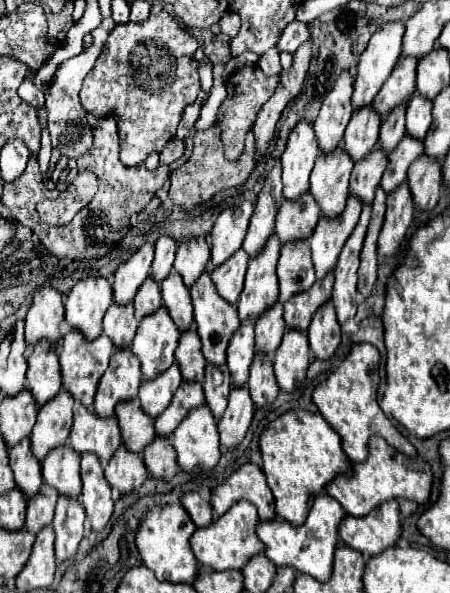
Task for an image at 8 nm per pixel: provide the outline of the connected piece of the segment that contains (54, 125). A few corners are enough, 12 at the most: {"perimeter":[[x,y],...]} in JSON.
{"perimeter":[[112,17],[92,45],[62,61],[46,95],[52,149],[76,159],[92,149],[78,93],[94,67]]}

